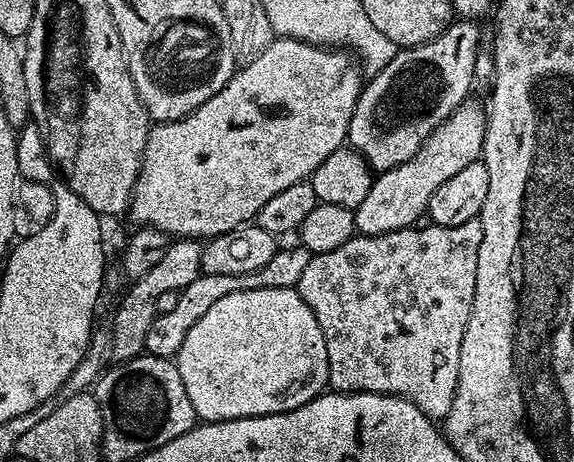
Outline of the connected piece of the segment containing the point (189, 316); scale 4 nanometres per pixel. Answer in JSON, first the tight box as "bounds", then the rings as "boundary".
{"bounds":[145,243,313,358],"boundary":[[[292,243],[288,249],[276,248],[273,259],[269,259],[269,263],[265,263],[265,267],[261,267],[252,273],[246,273],[245,275],[209,275],[200,272],[199,277],[193,279],[193,283],[189,283],[185,288],[179,290],[179,298],[173,306],[173,311],[160,313],[151,320],[149,335],[145,335],[146,352],[153,357],[174,358],[181,347],[181,343],[185,343],[185,335],[189,335],[193,323],[197,323],[197,319],[201,319],[201,315],[205,315],[205,311],[209,311],[209,307],[213,307],[213,303],[217,303],[217,299],[225,299],[225,295],[233,295],[237,291],[245,291],[246,289],[296,288],[312,256],[313,254],[305,246]]]}

